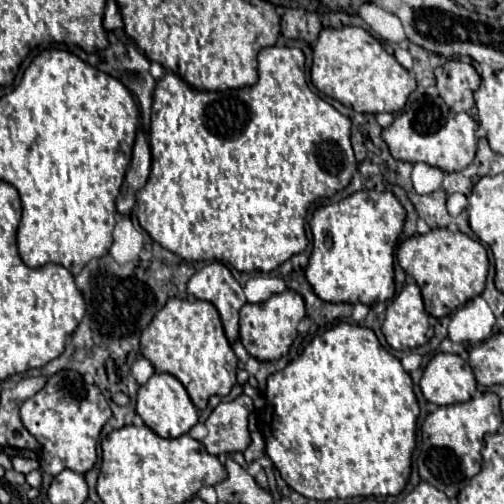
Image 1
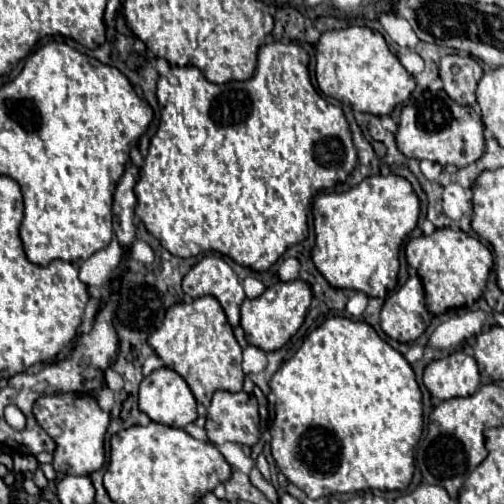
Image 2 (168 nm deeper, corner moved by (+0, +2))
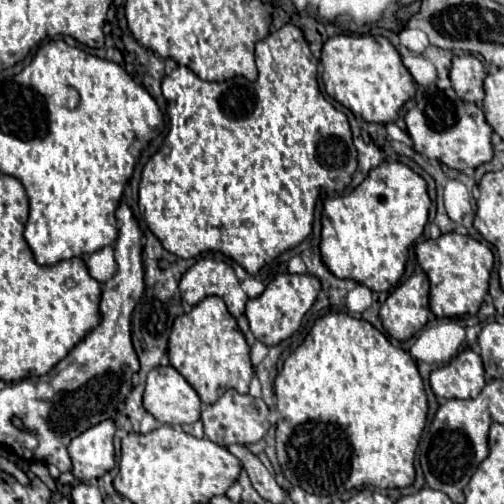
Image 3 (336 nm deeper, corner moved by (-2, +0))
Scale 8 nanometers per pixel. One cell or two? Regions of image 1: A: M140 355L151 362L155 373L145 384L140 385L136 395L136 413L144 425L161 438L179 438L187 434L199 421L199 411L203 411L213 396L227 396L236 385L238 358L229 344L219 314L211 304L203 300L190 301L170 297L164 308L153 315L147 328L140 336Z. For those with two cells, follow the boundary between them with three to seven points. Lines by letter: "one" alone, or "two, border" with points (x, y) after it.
A: two, border (155, 373), (170, 373), (184, 387), (190, 401), (198, 411)

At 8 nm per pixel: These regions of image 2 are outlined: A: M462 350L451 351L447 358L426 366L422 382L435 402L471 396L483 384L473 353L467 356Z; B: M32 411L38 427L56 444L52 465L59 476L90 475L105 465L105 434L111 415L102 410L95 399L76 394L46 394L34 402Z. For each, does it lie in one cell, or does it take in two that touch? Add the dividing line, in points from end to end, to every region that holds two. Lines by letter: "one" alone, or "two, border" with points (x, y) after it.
A: one
B: one

